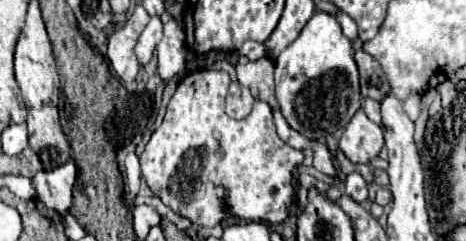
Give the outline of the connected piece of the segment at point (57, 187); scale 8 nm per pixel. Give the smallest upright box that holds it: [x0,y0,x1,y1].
[34,161,76,213]

